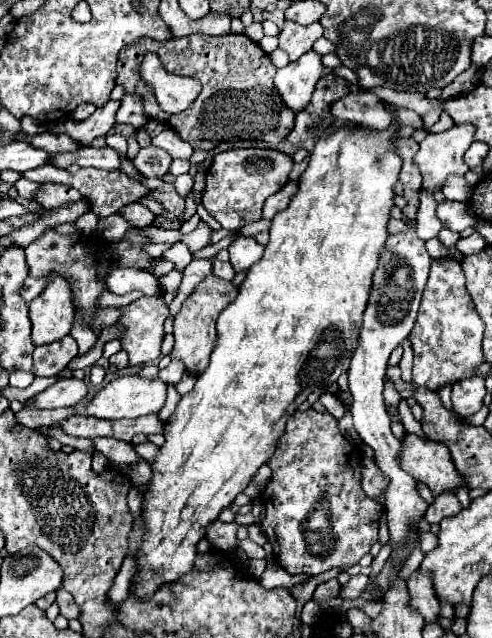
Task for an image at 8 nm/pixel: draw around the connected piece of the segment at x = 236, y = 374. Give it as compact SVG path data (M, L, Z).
M390 126L390 130L382 130L382 132L376 132L376 130L370 130L370 128L340 128L332 136L324 138L324 140L318 140L318 144L316 144L316 148L310 156L308 168L300 176L300 188L298 188L296 196L292 198L290 206L284 212L280 212L272 218L270 242L266 244L264 256L260 258L260 262L256 262L248 270L246 280L240 284L240 292L238 292L236 300L220 312L220 316L218 316L218 342L216 342L216 348L210 356L210 364L198 376L198 382L196 382L194 390L188 392L186 396L182 396L176 412L164 424L166 442L158 448L158 454L152 462L152 478L146 484L144 494L142 494L142 516L140 518L144 522L144 534L142 534L142 542L140 542L138 552L136 552L136 574L130 580L130 584L134 586L134 594L138 598L152 596L164 584L172 584L180 576L184 576L192 570L196 554L198 554L196 546L206 536L206 526L218 520L220 512L224 508L228 508L234 502L234 498L248 486L248 482L256 476L258 468L272 458L272 454L278 446L278 440L286 430L286 420L296 412L296 408L312 392L334 384L338 380L338 376L348 370L350 358L354 354L354 346L358 346L358 326L362 324L362 310L366 308L366 302L368 302L372 270L376 270L378 254L380 254L382 246L388 238L386 224L390 220L390 208L394 206L394 190L392 188L398 182L398 174L400 174L400 168L402 168L402 160L394 152L392 134L396 130L398 130L398 126Z

